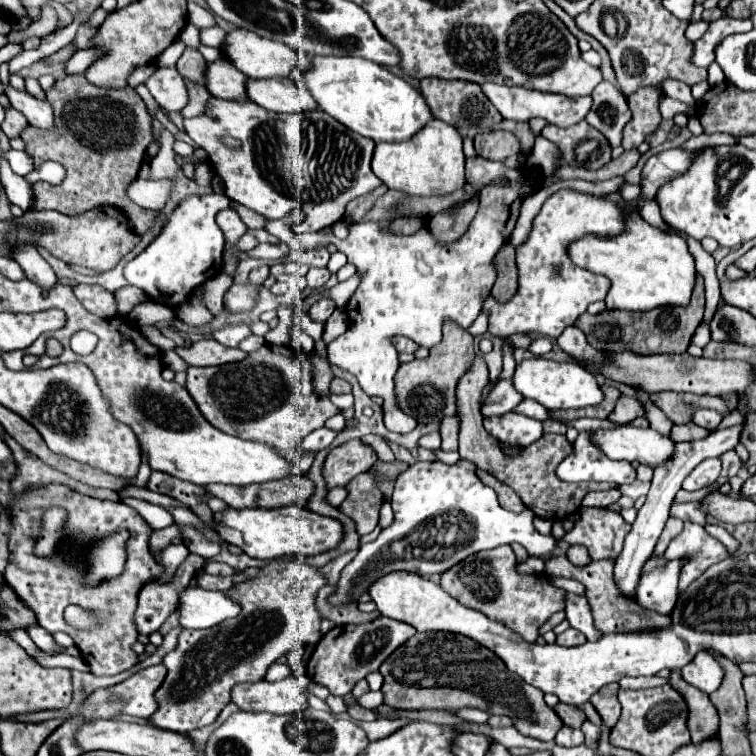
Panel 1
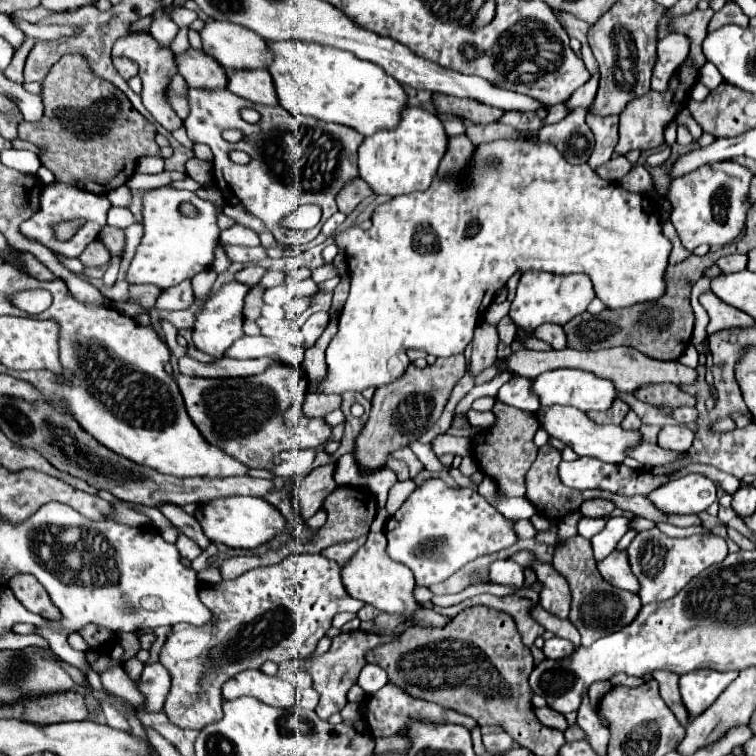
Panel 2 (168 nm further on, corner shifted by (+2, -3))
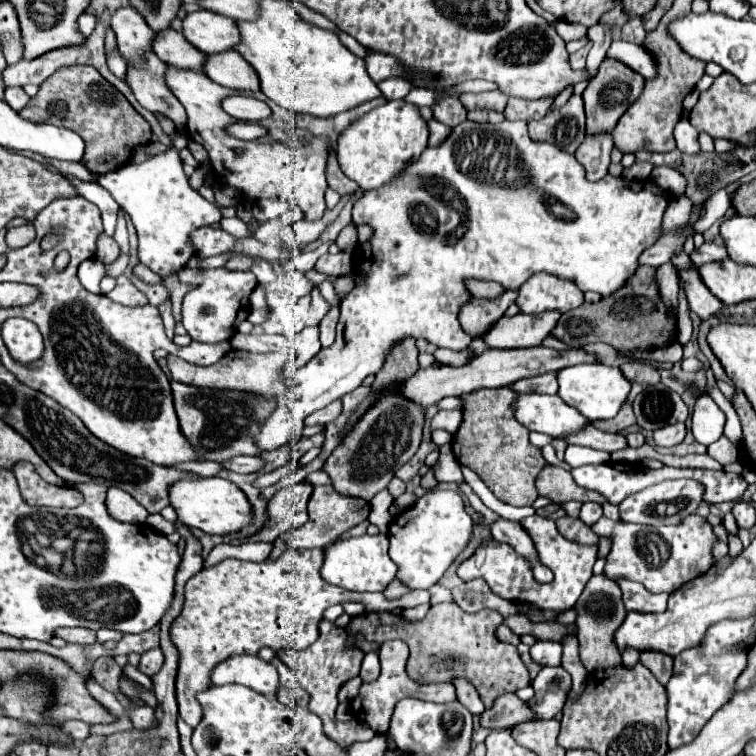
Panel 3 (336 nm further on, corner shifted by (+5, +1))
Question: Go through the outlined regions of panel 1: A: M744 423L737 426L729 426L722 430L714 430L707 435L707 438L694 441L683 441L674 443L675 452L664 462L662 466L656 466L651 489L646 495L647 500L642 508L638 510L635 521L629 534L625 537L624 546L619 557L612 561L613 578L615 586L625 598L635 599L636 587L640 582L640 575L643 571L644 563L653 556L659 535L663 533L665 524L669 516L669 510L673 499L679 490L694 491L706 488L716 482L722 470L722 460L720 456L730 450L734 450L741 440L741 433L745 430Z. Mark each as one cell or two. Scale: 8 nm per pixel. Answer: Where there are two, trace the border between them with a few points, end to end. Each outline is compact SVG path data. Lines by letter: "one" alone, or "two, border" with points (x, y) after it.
A: two, border (719, 457), (707, 457), (701, 461), (684, 478), (682, 487)

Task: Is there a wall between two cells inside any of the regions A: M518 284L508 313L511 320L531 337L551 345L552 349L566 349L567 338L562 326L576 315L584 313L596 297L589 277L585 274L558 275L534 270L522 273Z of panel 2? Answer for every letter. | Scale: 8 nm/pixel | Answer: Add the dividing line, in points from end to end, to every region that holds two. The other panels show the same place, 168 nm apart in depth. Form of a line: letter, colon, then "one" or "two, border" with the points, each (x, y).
A: two, border (561, 326), (555, 323), (543, 323), (533, 330), (527, 331)

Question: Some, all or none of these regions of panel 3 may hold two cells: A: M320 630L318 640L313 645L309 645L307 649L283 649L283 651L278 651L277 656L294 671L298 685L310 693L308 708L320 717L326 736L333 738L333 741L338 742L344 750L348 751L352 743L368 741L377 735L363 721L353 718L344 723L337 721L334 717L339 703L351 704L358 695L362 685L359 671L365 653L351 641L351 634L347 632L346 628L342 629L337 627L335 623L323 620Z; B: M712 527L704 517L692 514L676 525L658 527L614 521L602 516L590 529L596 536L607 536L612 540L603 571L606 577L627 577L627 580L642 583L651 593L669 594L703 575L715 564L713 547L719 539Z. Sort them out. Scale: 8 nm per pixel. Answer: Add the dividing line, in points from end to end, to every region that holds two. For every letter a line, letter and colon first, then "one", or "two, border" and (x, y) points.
A: two, border (358, 676), (350, 678), (339, 689), (337, 692), (339, 702)
B: one

